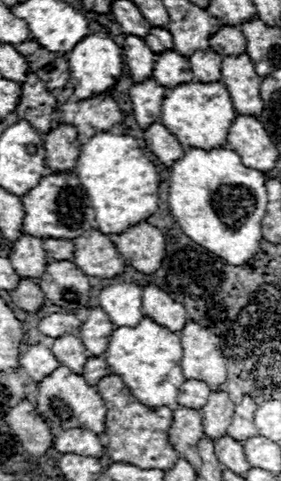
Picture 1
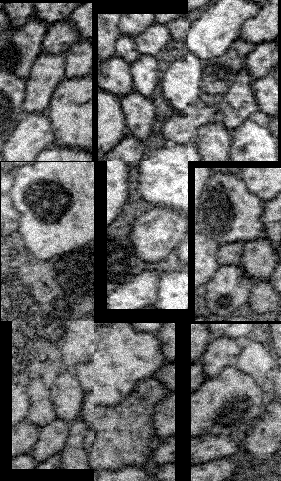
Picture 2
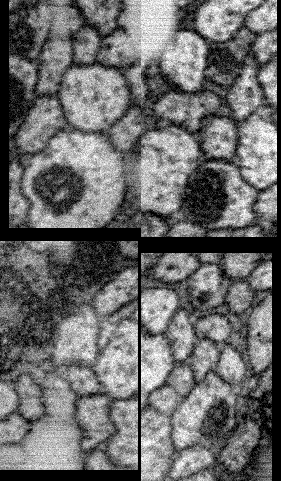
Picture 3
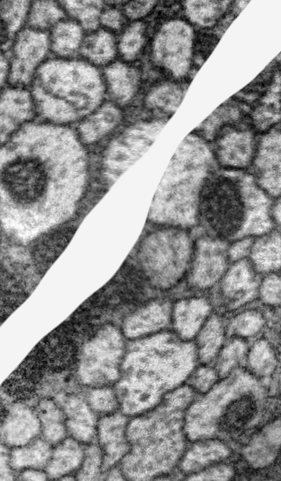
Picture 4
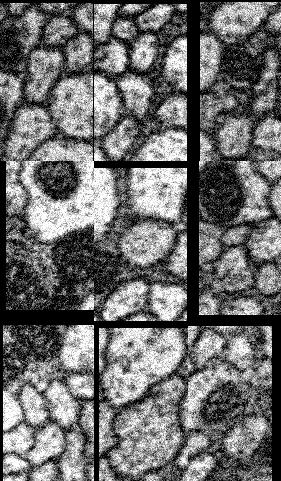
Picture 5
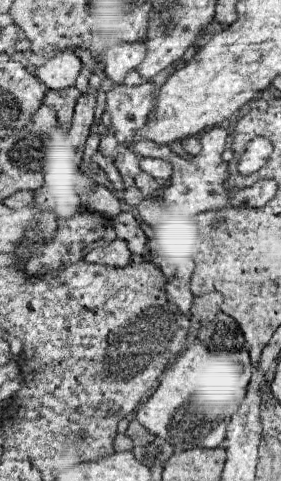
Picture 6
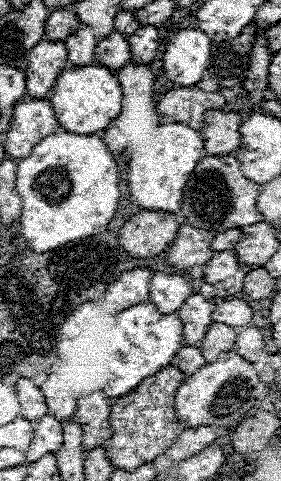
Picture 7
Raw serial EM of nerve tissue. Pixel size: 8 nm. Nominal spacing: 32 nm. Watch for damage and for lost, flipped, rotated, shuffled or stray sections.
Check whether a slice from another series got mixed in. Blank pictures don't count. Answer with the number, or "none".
6

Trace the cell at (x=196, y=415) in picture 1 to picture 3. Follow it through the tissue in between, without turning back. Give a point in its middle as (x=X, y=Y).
(x=92, y=415)

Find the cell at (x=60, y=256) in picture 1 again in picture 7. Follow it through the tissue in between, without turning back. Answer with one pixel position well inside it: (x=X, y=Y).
(x=225, y=241)

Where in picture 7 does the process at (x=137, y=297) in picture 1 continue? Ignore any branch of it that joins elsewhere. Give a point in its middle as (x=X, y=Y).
(x=169, y=292)

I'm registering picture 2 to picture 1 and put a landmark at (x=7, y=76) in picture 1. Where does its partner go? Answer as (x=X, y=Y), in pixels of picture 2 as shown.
(x=263, y=76)

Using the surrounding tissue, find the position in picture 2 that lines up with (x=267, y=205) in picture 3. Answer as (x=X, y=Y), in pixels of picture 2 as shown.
(x=274, y=214)

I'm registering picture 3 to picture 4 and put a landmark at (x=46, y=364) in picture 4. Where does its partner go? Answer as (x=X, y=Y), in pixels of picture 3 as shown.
(x=25, y=339)

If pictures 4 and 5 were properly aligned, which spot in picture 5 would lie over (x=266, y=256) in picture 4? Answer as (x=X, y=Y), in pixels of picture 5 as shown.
(x=262, y=247)

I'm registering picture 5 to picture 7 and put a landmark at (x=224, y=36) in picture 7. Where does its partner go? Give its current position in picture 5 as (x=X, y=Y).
(x=237, y=37)

